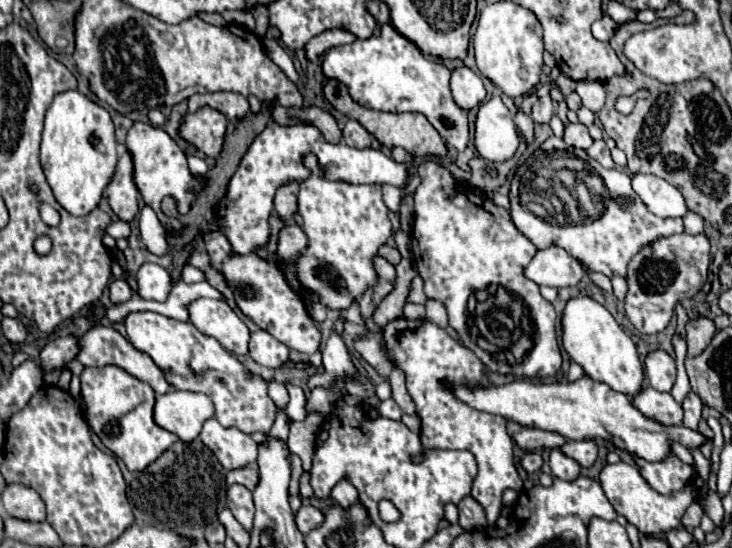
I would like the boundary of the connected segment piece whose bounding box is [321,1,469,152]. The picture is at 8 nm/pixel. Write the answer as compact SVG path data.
M376 1L375 4L372 5L376 9L373 14L381 26L381 34L367 40L357 38L351 44L331 48L321 64L325 78L335 78L345 84L351 98L365 108L391 114L423 114L446 144L463 152L469 142L469 120L467 111L459 108L451 96L451 72L441 62L427 60L411 40L403 38L393 26L389 26L389 8L385 3Z

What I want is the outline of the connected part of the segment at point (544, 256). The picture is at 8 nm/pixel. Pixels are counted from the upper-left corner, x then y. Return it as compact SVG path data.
M549 246L537 250L529 266L525 268L525 276L539 286L565 288L575 286L583 278L583 268L577 260L573 260L563 248Z

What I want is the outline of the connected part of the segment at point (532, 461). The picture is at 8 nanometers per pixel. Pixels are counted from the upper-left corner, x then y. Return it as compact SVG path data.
M527 452L521 460L521 466L527 470L527 474L537 472L541 468L541 464L543 464L543 458L537 452Z

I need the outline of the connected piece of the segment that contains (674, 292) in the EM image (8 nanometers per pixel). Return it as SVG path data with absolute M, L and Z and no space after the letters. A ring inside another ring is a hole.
M673 234L643 246L627 266L627 296L625 314L641 334L659 334L671 320L675 304L683 298L693 298L707 280L709 240L705 234Z

